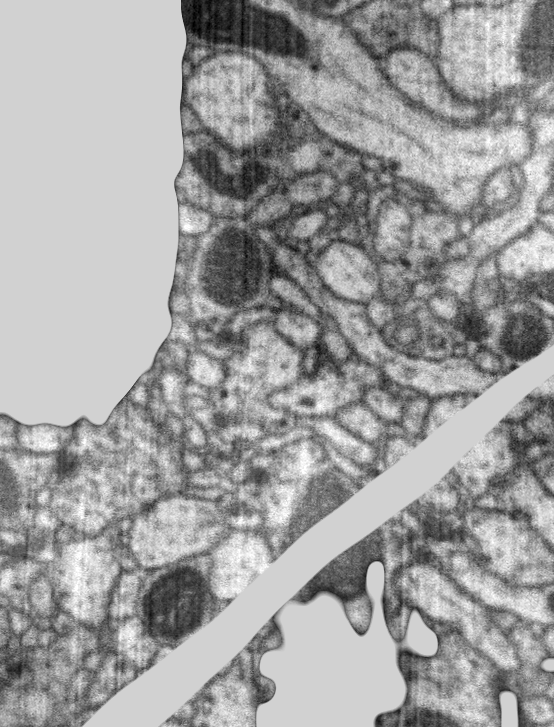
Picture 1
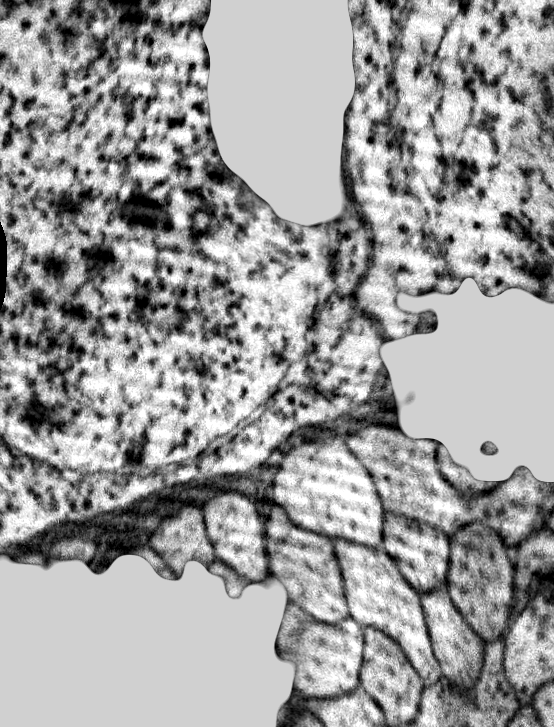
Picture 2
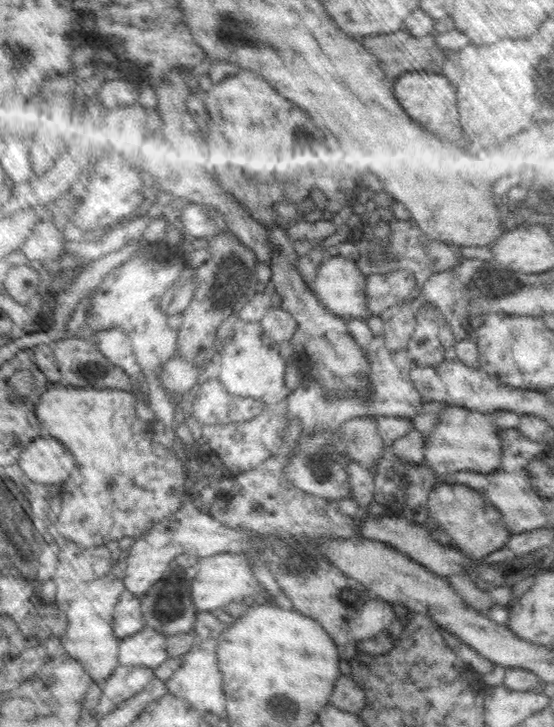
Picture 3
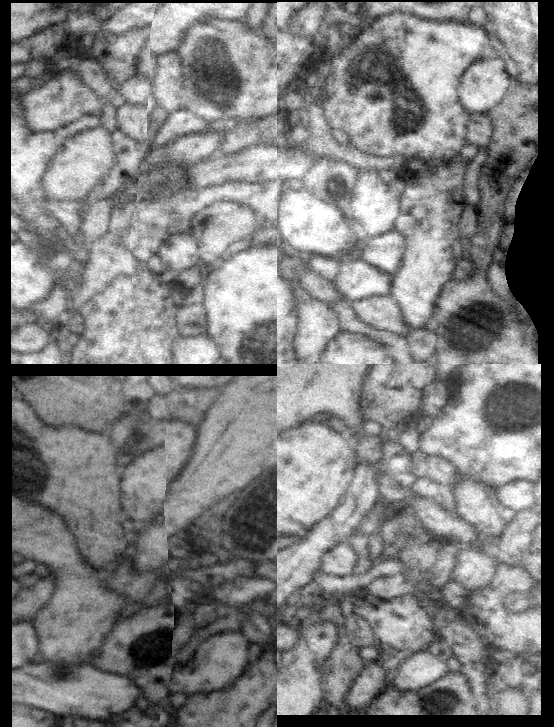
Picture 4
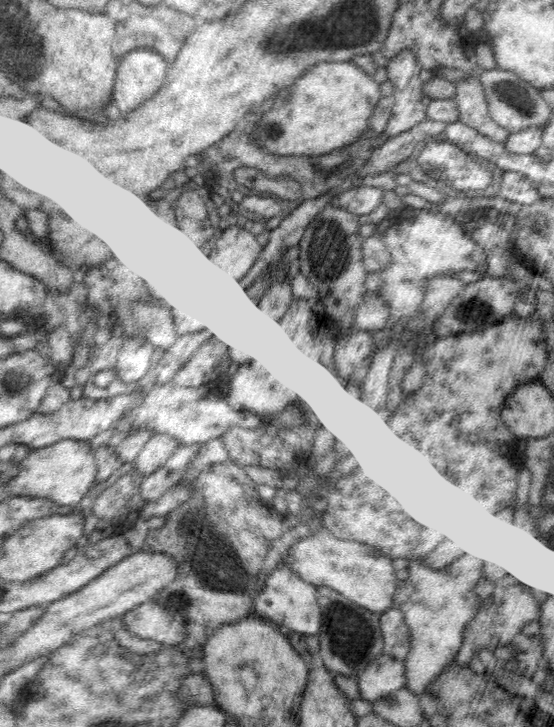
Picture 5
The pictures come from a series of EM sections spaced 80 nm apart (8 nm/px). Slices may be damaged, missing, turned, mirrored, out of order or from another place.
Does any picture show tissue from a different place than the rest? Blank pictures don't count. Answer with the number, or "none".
2

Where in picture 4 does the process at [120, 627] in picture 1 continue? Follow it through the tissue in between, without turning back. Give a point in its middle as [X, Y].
[359, 280]

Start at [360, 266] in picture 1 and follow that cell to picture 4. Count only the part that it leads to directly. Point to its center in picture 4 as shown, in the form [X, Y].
[220, 660]

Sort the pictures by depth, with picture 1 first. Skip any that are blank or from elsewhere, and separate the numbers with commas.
1, 5, 3, 4

